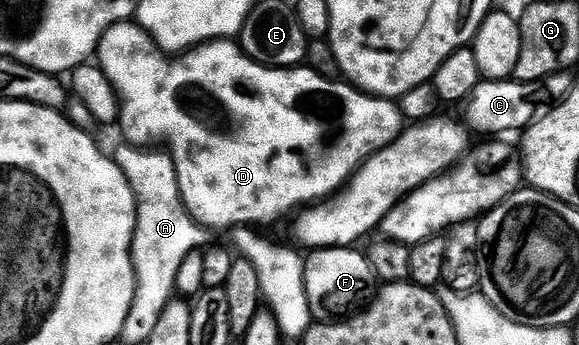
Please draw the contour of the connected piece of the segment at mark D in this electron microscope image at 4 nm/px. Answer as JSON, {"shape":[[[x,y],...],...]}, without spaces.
{"shape":[[[124,22],[108,28],[107,33],[101,38],[97,53],[98,67],[109,78],[109,82],[119,93],[121,107],[119,109],[118,123],[123,124],[123,132],[133,142],[151,142],[147,140],[167,140],[166,147],[177,170],[177,182],[181,190],[183,205],[198,224],[208,230],[224,228],[230,230],[240,226],[259,226],[255,224],[275,224],[282,216],[290,214],[294,208],[302,209],[304,206],[314,205],[316,202],[326,201],[334,197],[350,181],[351,177],[363,167],[369,157],[375,155],[385,146],[389,146],[398,138],[405,121],[402,112],[390,99],[372,96],[347,82],[327,80],[317,74],[310,66],[297,68],[269,68],[265,64],[258,64],[250,60],[238,43],[227,40],[208,42],[185,55],[173,64],[165,62],[166,57],[156,48],[154,41],[138,23]]]}

